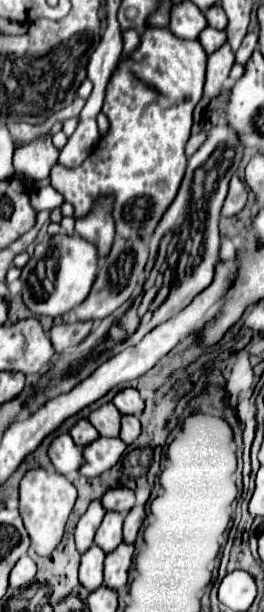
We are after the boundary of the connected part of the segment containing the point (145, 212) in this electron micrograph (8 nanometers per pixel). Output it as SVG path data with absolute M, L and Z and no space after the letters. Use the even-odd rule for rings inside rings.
M146 27L140 35L140 45L124 59L118 61L118 69L112 73L110 81L108 81L108 87L106 87L106 97L104 97L104 105L102 105L102 113L108 117L110 121L110 127L108 127L108 133L106 137L100 137L98 145L92 149L92 153L84 159L84 163L80 167L74 167L74 169L68 169L60 163L56 163L50 171L50 183L56 191L60 191L68 203L72 203L76 207L76 213L74 217L82 217L84 213L90 211L92 207L92 201L98 197L98 195L112 195L116 199L114 203L114 221L116 221L116 233L122 235L122 237L150 237L152 231L156 229L162 213L168 209L170 201L176 197L178 189L180 189L180 181L184 177L184 169L186 169L186 155L184 155L184 145L190 137L190 127L192 127L192 111L196 107L196 103L200 101L202 97L202 87L204 87L204 75L206 75L206 51L202 49L202 45L198 45L198 41L190 41L190 39L178 39L170 33L168 27Z

